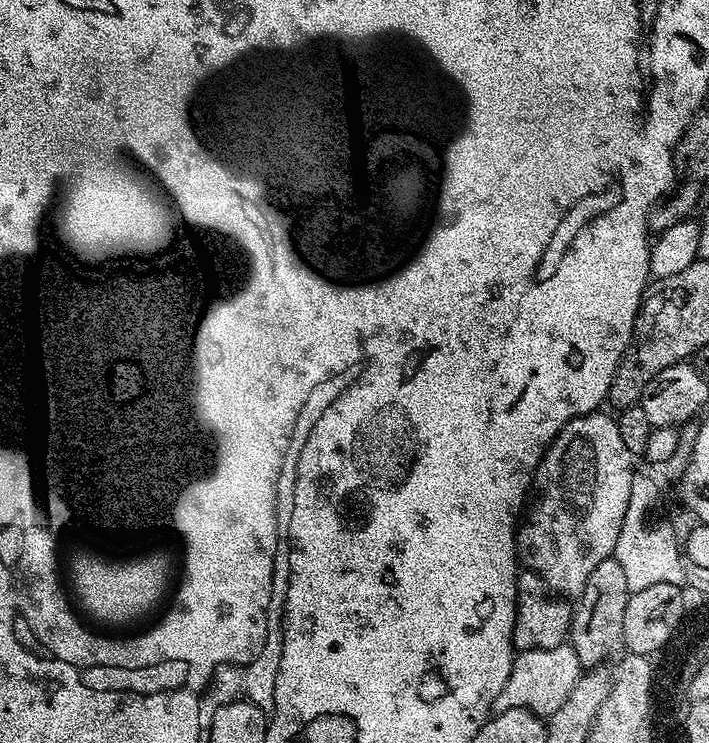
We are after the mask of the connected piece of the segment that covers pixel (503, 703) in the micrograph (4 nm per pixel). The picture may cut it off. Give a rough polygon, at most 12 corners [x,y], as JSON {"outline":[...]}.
{"outline":[[567,643],[516,652],[496,712],[547,718],[582,675]]}

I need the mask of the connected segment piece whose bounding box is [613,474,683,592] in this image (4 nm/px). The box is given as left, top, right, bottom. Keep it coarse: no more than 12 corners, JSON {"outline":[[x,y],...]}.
{"outline":[[633,475],[613,552],[629,591],[678,585],[682,548],[648,518],[662,490]]}

